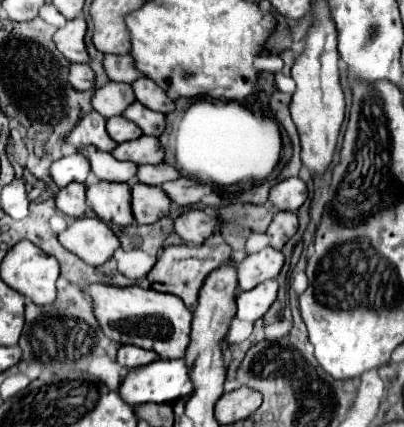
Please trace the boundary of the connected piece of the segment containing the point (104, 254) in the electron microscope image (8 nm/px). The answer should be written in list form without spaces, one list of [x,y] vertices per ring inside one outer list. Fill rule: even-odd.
[[[97,217],[71,219],[69,227],[59,233],[59,243],[93,267],[107,263],[121,245],[109,225]]]

